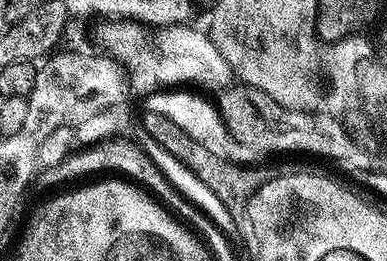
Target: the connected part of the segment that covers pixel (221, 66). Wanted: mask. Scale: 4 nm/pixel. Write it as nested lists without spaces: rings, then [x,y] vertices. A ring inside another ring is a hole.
[[[185,23],[161,28],[158,33],[160,35],[158,53],[150,47],[139,45],[134,53],[127,54],[124,69],[127,76],[132,77],[131,83],[130,80],[128,83],[129,94],[131,91],[137,99],[143,99],[163,89],[192,85],[188,83],[202,85],[214,91],[213,93],[220,93],[229,87],[228,79],[234,73],[230,63],[225,60],[224,55],[203,28],[200,30],[190,26],[191,24]],[[174,47],[178,47],[178,55],[174,55]],[[174,59],[178,59],[178,63],[174,63]]]

